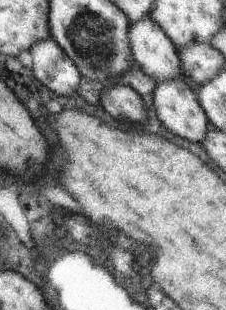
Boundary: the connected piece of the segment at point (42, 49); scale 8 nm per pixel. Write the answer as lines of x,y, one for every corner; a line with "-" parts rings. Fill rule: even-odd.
50,37
34,43
28,51
32,56
32,73
44,87
66,97
77,92
81,75

